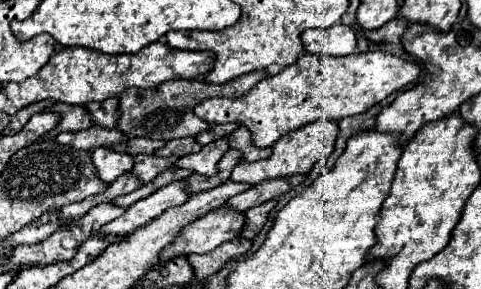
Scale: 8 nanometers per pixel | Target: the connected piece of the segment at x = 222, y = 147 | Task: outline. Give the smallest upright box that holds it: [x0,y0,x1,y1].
[174,138,228,176]

